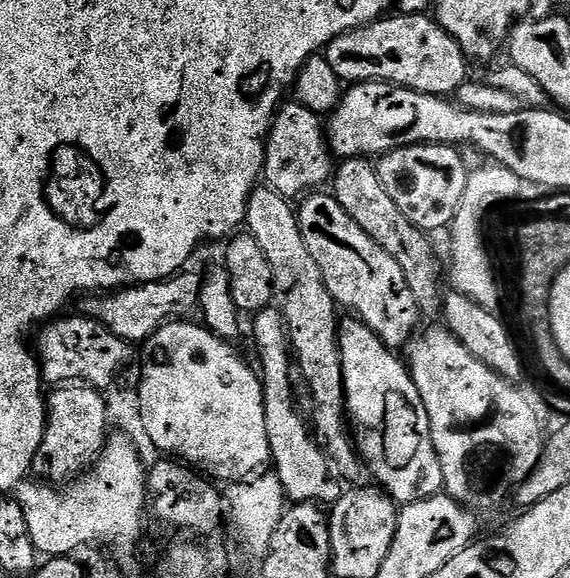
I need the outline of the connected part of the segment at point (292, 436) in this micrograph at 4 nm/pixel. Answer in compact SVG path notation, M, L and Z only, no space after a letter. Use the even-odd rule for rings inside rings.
M276 308L257 311L253 322L253 342L257 345L257 354L261 357L259 375L262 384L263 409L266 413L267 439L270 440L271 466L277 478L283 484L285 497L290 503L315 502L318 504L332 504L341 499L342 487L337 487L333 479L334 467L331 465L329 455L325 453L320 442L317 441L310 423L301 415L297 407L297 394L293 391L293 374L295 378L295 359L289 344L289 330L285 326L285 318Z

